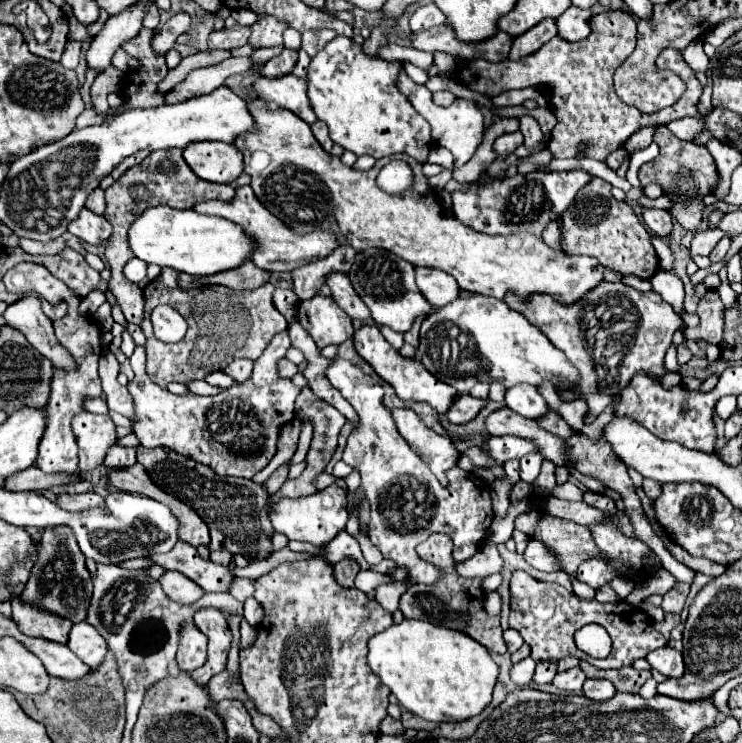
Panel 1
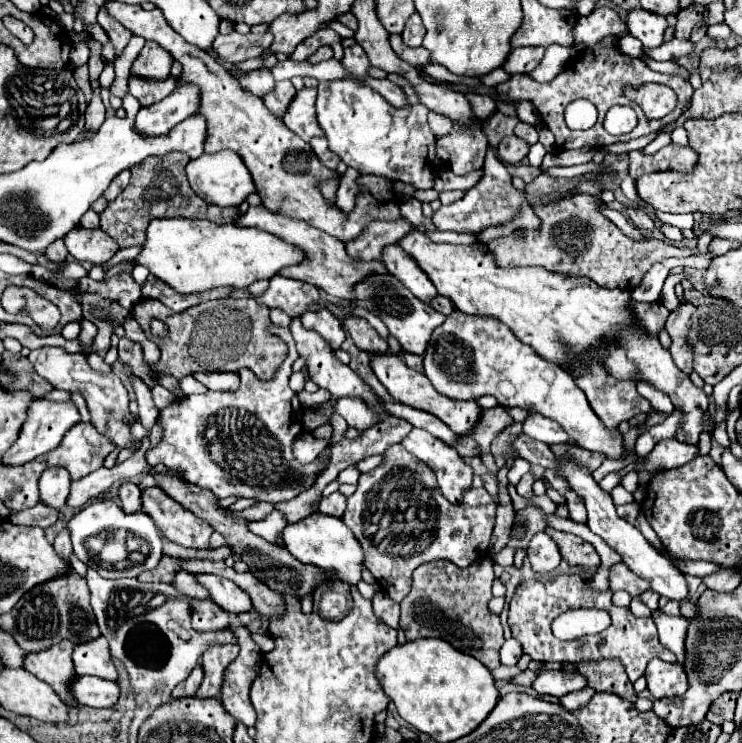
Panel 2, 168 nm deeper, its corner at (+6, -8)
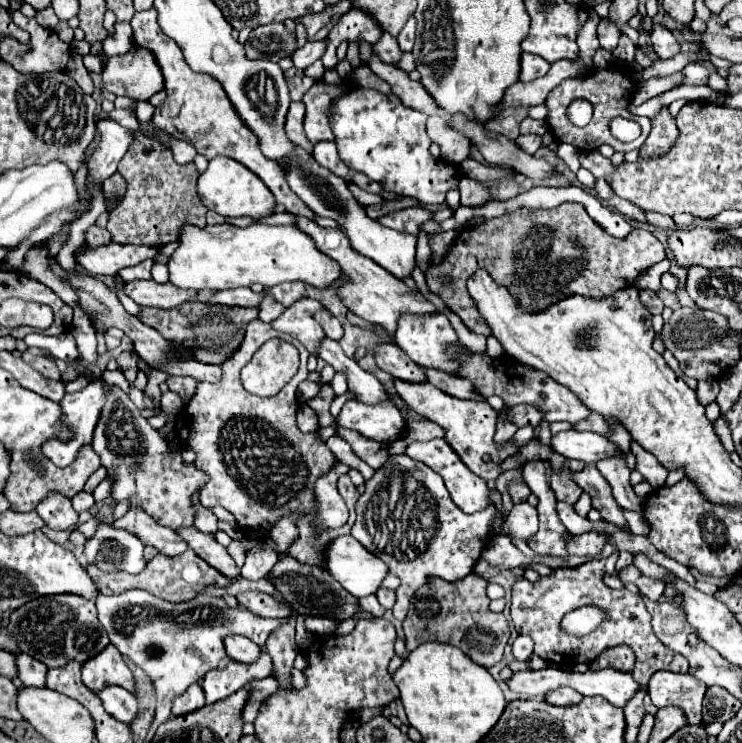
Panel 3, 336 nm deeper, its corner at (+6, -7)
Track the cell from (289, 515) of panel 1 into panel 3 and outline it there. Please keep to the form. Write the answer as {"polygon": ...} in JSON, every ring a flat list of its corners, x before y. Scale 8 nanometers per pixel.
{"polygon":[[350,534,330,544,326,570,356,598,374,594,388,574,388,566]]}

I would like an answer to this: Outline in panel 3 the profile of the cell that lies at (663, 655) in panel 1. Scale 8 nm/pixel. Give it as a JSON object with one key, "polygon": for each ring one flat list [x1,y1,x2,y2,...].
{"polygon":[[656,672,648,684,648,694,656,708,678,706,686,714,686,724,702,722,702,698,706,684,692,674]]}

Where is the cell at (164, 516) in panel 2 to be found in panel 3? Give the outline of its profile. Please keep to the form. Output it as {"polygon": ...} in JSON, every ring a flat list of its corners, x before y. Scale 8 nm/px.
{"polygon":[[194,526,190,528,180,528,176,530,186,542,188,546,204,560,208,562,212,568,220,570,220,574,228,576,228,578,238,578,240,576,240,568,234,564,234,560,230,558,230,554,226,552,224,546,220,546,212,536,198,532]]}

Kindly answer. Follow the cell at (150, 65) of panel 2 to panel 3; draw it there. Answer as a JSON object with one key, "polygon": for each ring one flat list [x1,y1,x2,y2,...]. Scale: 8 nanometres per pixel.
{"polygon":[[138,46,126,54,108,58,102,78,108,92,116,96,128,96,138,102,150,100,164,88,164,80,152,52]]}

